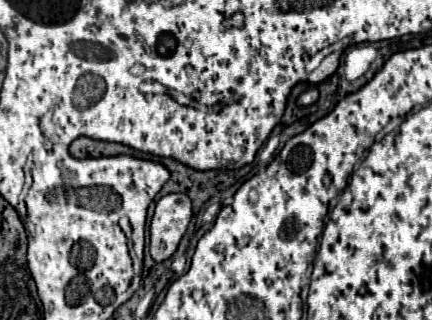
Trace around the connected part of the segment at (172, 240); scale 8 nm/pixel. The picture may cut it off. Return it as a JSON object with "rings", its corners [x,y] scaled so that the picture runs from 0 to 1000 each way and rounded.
{"rings":[[[426,603],[377,613],[347,697],[347,797],[375,822],[403,797],[444,678],[444,631]]]}

